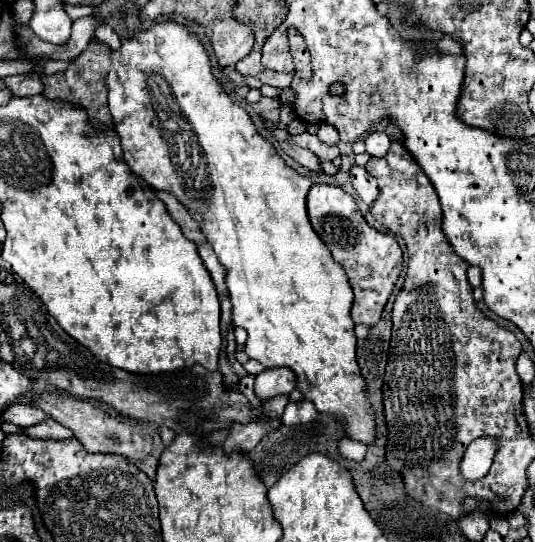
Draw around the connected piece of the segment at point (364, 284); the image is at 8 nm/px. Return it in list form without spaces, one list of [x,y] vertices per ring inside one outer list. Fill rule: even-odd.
[[[312,184],[306,196],[308,218],[314,232],[322,238],[322,242],[332,252],[334,260],[342,264],[350,286],[354,290],[354,306],[352,320],[356,324],[374,326],[382,310],[394,292],[398,276],[402,272],[402,250],[392,234],[384,234],[374,230],[362,216],[356,200],[338,186],[332,184]]]

